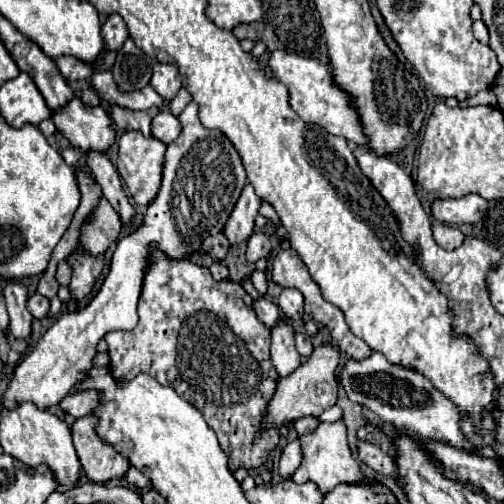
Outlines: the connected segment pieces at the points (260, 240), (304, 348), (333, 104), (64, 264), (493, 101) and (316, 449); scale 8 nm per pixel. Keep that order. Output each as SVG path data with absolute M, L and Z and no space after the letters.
M253 233L247 241L247 261L255 263L261 257L267 257L271 251L269 237L265 233Z
M297 333L297 351L299 355L305 359L307 355L311 355L313 351L313 343L311 343L311 337L309 335L303 335L303 333Z
M273 51L271 59L269 59L269 67L273 69L273 77L287 85L289 97L291 97L289 103L301 119L305 119L307 123L323 127L331 135L341 135L349 143L367 145L369 139L363 131L363 123L359 121L359 111L357 111L357 105L355 105L355 97L349 95L347 91L343 91L333 81L331 67L327 67L327 65L315 61L315 59L289 55L285 51Z
M63 259L57 265L57 281L59 281L59 285L69 285L71 275L73 275L73 267L71 267L71 263L67 259Z
M485 89L485 91L477 93L475 97L465 99L461 103L461 107L465 107L465 105L491 105L491 107L495 107L497 105L497 95L493 93L493 89Z
M343 421L319 423L319 427L313 433L299 437L299 441L301 441L301 451L303 451L303 461L301 461L301 467L295 471L295 475L291 477L295 483L313 481L323 495L333 491L341 483L347 483L347 485L367 485L367 483L371 483L371 479L361 471L357 459L353 457L351 449L349 449L347 429L345 429Z

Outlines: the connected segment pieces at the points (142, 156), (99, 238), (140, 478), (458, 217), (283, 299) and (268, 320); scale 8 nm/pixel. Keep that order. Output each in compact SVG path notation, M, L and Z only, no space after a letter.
M125 131L119 141L119 157L117 157L117 169L119 169L119 175L123 177L125 185L129 187L129 193L131 193L131 199L137 203L137 205L147 205L151 203L151 199L157 195L159 191L159 183L161 183L161 167L163 167L163 155L165 155L165 149L167 145L161 143L159 139L155 137L143 137L139 131Z
M101 197L97 207L85 217L79 235L79 247L85 249L87 255L103 255L107 247L119 237L121 219L111 203Z
M129 467L129 471L125 473L125 481L127 481L129 489L135 489L135 491L143 491L143 489L149 487L147 477L139 469L135 469L135 467Z
M469 193L461 199L439 199L433 203L433 217L441 223L461 225L461 223L479 223L485 211L489 209L489 201L477 193Z
M283 289L277 303L281 309L283 305L303 305L303 295L297 289Z
M265 297L255 299L255 301L253 301L253 309L255 309L257 317L259 317L267 327L273 327L273 325L281 319L281 317L279 317L279 309L277 309L271 301L267 301Z

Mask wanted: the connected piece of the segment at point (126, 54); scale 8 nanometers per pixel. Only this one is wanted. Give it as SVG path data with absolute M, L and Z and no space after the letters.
M127 39L125 45L117 51L111 73L117 89L123 93L131 93L149 85L151 69L153 69L153 59L145 55L131 39Z

